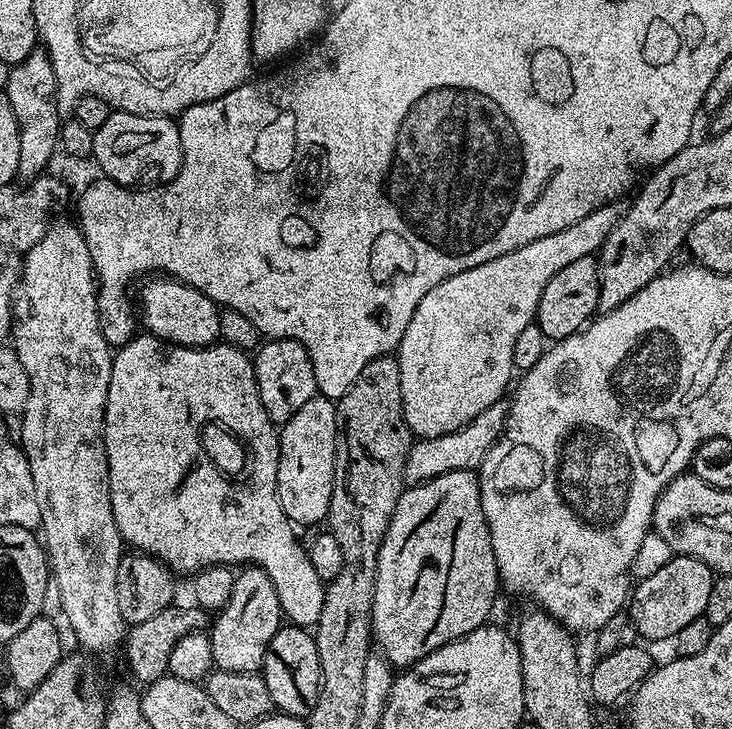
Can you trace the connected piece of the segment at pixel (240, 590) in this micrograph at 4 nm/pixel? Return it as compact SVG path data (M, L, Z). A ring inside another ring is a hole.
M244 566L236 572L234 594L230 594L230 602L215 613L210 624L210 650L214 650L213 665L222 672L260 672L264 666L266 650L270 646L270 638L282 626L280 599L274 582L270 582L270 574L255 566Z

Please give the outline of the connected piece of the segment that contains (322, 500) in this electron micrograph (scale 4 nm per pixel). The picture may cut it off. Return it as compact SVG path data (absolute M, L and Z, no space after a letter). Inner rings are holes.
M319 394L312 396L294 418L283 424L278 435L280 457L276 493L278 502L282 502L282 510L296 526L327 521L338 451L336 404Z

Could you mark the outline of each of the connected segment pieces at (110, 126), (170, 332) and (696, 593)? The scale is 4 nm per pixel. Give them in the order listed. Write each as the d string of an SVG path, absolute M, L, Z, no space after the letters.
M109 111L106 122L92 134L92 156L100 163L105 177L116 184L132 186L147 168L161 168L165 177L178 174L184 151L180 125L170 116L139 116L129 112Z
M148 278L143 281L144 285L140 288L140 304L138 300L138 308L144 311L144 320L142 316L142 324L144 324L149 333L151 335L156 336L159 340L167 340L169 344L181 344L183 348L206 348L210 344L217 343L220 340L220 313L221 309L214 303L210 298L206 298L206 294L202 294L202 290L194 290L194 286L190 286L189 284L184 284L180 280L175 278Z
M673 555L662 570L639 581L630 592L630 615L636 627L637 637L648 640L671 641L694 618L704 615L706 602L710 599L710 586L714 573L706 562L693 556Z

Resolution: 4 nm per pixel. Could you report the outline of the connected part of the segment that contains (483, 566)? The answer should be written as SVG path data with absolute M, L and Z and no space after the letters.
M451 472L433 480L427 480L424 484L405 487L403 494L398 498L398 506L394 510L382 546L378 550L378 570L374 578L374 594L372 595L372 639L379 655L388 659L393 669L403 670L426 658L426 654L434 654L434 650L446 646L451 640L462 638L476 628L485 627L492 601L497 599L501 588L500 571L494 558L494 546L490 546L490 530L486 526L486 514L482 514L482 494L477 473Z

